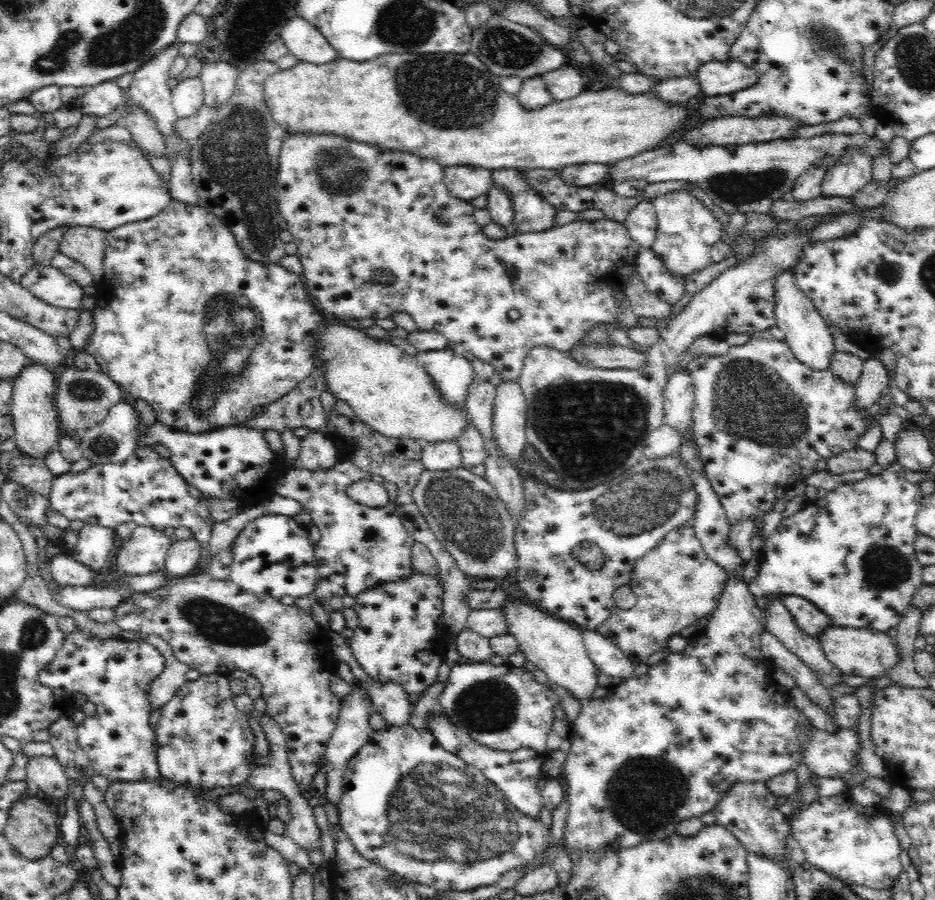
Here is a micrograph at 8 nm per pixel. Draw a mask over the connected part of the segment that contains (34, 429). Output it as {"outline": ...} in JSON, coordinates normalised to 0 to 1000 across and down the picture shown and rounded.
{"outline":[[[32,401],[18,413],[13,433],[12,459],[15,470],[17,496],[26,506],[48,509],[60,497],[62,489],[62,462],[59,457],[61,417],[45,402]]]}

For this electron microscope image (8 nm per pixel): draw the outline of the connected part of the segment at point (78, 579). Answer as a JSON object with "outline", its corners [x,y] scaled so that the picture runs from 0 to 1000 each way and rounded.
{"outline":[[[66,613],[51,620],[57,646],[66,652],[95,651],[96,633],[79,619]]]}

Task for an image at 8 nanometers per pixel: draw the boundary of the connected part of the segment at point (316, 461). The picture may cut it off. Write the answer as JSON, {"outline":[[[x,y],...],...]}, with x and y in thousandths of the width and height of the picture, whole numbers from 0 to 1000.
{"outline":[[[344,478],[332,479],[322,489],[321,512],[328,521],[350,521],[363,513],[356,489]]]}

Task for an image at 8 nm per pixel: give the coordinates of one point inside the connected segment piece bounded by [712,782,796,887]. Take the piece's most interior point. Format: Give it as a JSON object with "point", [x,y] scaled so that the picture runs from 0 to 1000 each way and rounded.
{"point":[801,901]}

